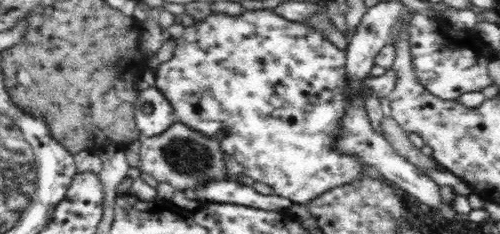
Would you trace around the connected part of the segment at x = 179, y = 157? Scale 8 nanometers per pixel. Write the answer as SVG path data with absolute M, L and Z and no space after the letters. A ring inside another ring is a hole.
M176 121L167 131L156 137L146 137L139 133L137 145L140 148L143 176L154 184L164 181L174 190L184 192L186 189L196 190L203 183L210 183L214 179L222 181L229 177L220 141L205 137L184 123Z

